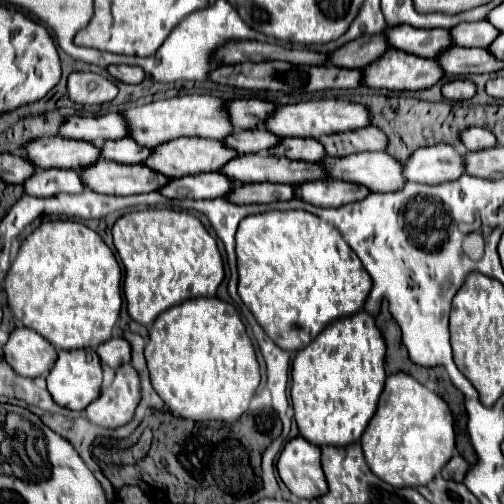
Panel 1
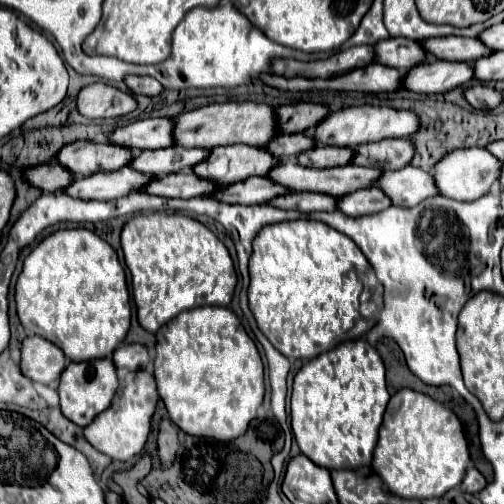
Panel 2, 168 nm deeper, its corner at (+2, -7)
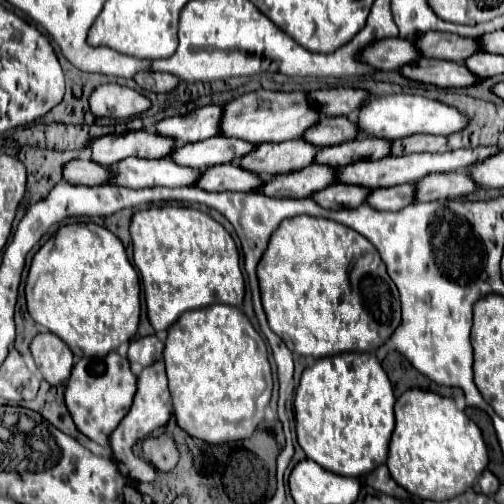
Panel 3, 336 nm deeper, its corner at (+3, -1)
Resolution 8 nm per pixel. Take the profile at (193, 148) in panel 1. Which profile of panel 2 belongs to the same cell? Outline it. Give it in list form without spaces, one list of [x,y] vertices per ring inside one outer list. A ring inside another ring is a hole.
[[[229,145],[213,147],[209,157],[193,165],[193,173],[199,179],[207,179],[221,187],[243,181],[249,175],[265,175],[269,167],[277,165],[277,159],[259,147],[249,145]]]

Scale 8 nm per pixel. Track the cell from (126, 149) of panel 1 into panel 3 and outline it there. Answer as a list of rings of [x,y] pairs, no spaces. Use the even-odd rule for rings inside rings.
[[[220,135],[208,141],[200,141],[200,143],[188,143],[176,149],[172,157],[176,157],[180,165],[192,165],[194,169],[208,169],[214,165],[234,163],[234,161],[238,163],[244,155],[252,153],[254,149],[256,149],[254,143]]]

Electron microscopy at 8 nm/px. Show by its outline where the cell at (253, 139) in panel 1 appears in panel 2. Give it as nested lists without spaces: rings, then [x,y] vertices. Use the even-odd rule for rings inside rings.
[[[281,133],[281,135],[273,137],[273,139],[271,139],[265,147],[261,147],[261,149],[265,149],[267,153],[271,153],[271,155],[277,157],[277,159],[287,159],[287,157],[293,157],[293,155],[297,155],[297,153],[301,153],[301,151],[313,147],[313,145],[315,145],[313,139],[309,139],[309,137],[303,135],[303,133],[291,133],[291,135]]]

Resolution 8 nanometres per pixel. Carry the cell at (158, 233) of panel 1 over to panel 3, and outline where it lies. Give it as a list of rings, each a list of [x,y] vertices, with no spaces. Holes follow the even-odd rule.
[[[152,207],[136,211],[130,225],[132,245],[134,245],[134,263],[140,271],[144,297],[148,307],[148,319],[156,331],[166,331],[182,313],[210,307],[216,303],[242,307],[244,303],[244,277],[240,271],[240,255],[232,235],[214,221],[208,213],[192,207]]]

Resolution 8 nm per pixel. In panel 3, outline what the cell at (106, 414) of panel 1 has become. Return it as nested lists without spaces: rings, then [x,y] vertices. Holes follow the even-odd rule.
[[[156,361],[150,367],[144,367],[142,373],[138,375],[138,391],[132,403],[132,409],[128,411],[128,415],[124,417],[124,421],[116,427],[116,431],[110,437],[110,445],[112,445],[112,457],[120,469],[122,475],[134,479],[134,481],[142,481],[142,483],[150,483],[154,481],[154,467],[146,461],[142,461],[140,457],[136,457],[132,453],[132,445],[150,435],[154,429],[158,427],[166,427],[172,415],[172,407],[170,407],[170,391],[168,391],[168,381],[166,381],[166,369],[162,361]]]

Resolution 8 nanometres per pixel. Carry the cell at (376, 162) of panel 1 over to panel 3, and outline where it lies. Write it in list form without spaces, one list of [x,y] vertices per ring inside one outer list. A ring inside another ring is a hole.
[[[434,173],[418,181],[416,201],[436,201],[436,199],[456,199],[476,193],[480,185],[466,173]]]

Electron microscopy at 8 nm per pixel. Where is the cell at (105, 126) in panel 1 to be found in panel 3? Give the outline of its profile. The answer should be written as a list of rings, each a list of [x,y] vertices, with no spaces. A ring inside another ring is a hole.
[[[206,105],[200,107],[188,115],[182,117],[170,117],[156,125],[158,133],[164,133],[166,137],[176,137],[180,145],[204,141],[210,137],[218,137],[220,123],[222,123],[224,107],[222,105]]]

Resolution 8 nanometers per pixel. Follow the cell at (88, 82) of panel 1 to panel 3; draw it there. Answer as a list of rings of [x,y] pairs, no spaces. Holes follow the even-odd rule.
[[[100,85],[90,95],[90,109],[98,117],[132,117],[148,111],[152,101],[142,93],[122,85]]]

